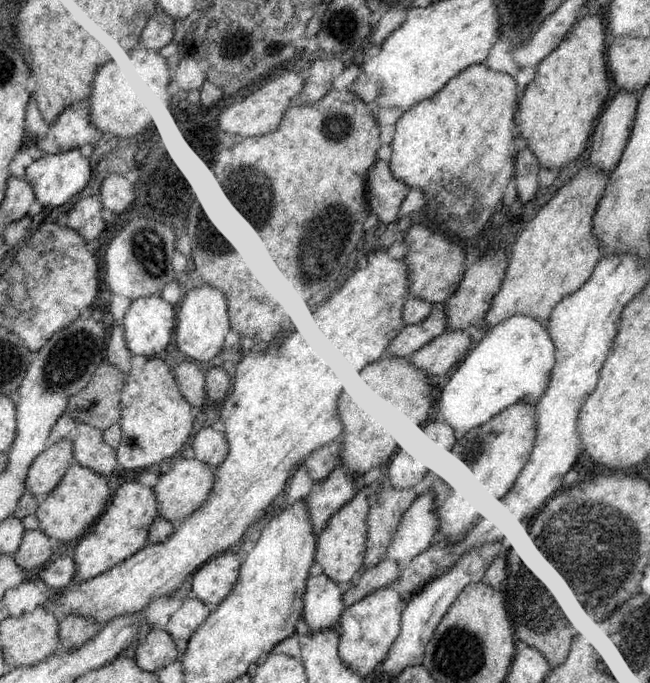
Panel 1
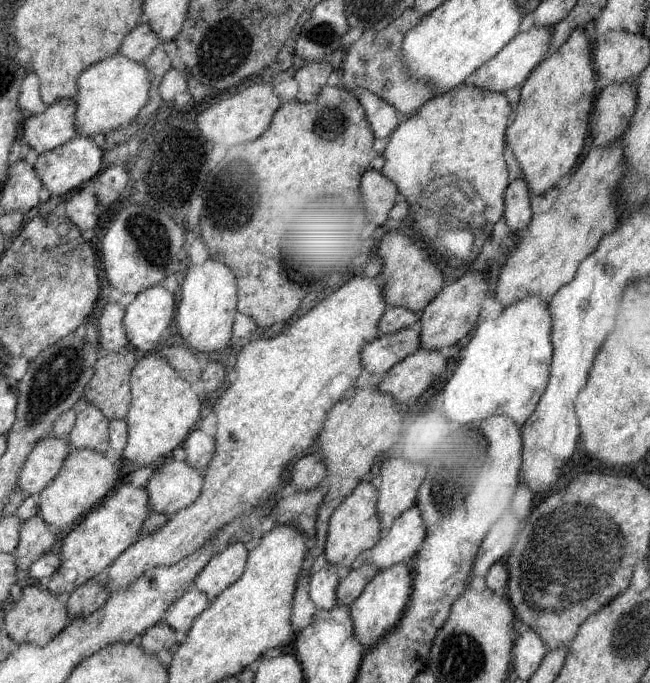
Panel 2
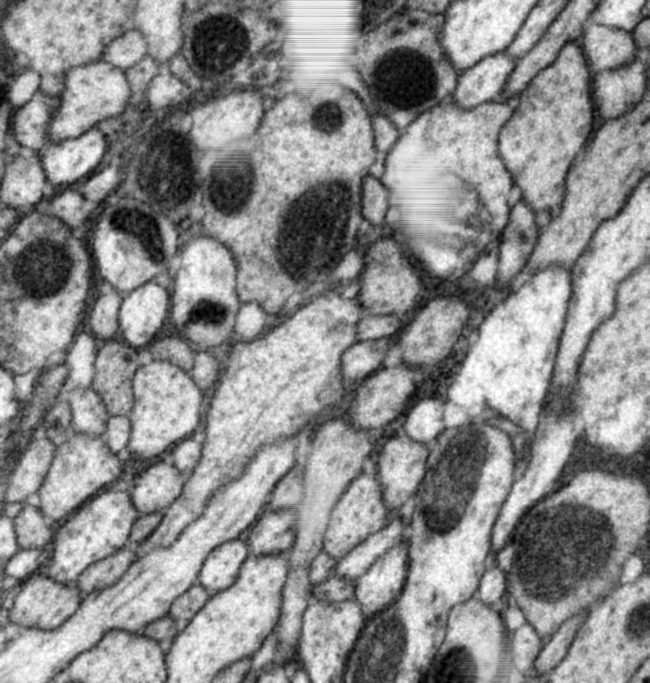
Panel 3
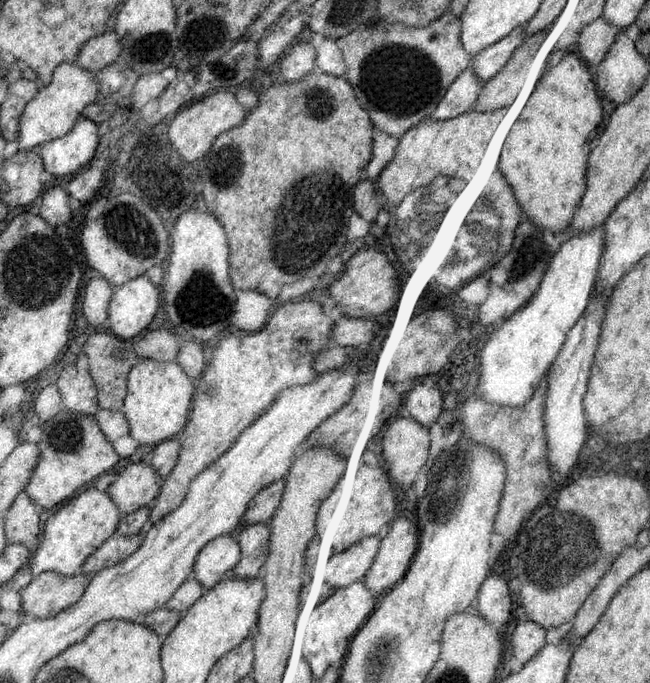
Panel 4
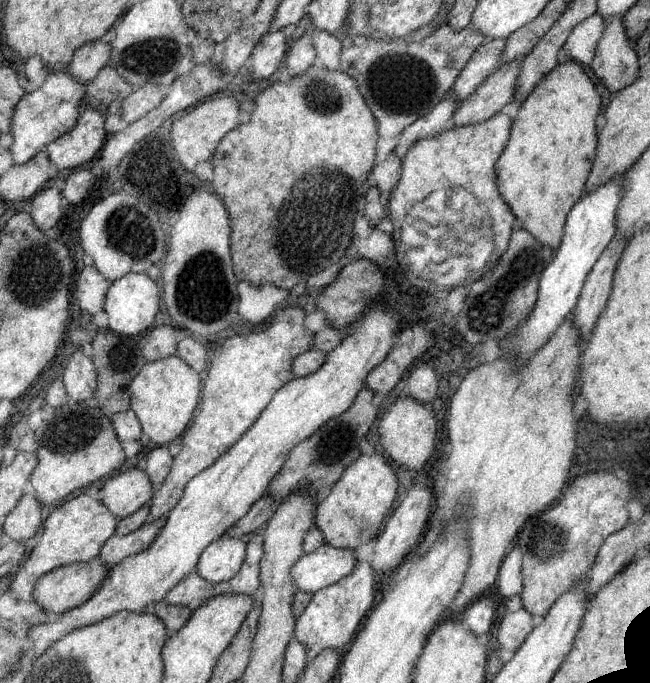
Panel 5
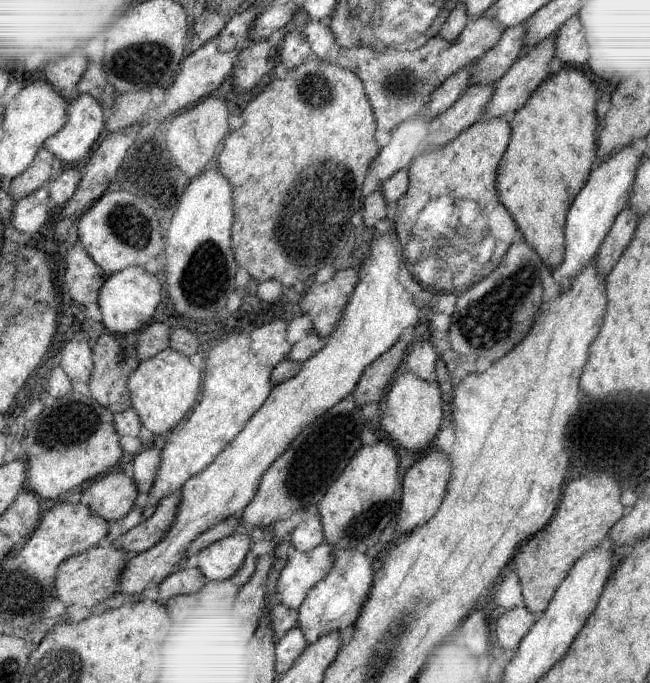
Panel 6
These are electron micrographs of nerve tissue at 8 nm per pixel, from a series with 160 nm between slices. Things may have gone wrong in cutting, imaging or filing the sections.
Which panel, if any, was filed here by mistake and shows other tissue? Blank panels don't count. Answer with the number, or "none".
none

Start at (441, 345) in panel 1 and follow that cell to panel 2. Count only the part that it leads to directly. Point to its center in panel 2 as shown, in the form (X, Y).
(414, 376)

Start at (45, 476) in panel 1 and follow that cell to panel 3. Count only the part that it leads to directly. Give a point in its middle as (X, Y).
(31, 471)

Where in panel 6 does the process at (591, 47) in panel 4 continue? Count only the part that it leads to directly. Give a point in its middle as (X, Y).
(571, 48)

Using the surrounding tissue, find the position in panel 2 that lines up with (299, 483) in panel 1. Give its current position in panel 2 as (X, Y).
(304, 479)

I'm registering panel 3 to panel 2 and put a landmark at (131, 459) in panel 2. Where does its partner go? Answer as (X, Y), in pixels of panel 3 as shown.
(131, 459)

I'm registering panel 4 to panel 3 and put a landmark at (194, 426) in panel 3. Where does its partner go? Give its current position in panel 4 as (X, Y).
(185, 422)

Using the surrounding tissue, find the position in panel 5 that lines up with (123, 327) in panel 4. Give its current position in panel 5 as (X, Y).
(127, 329)

